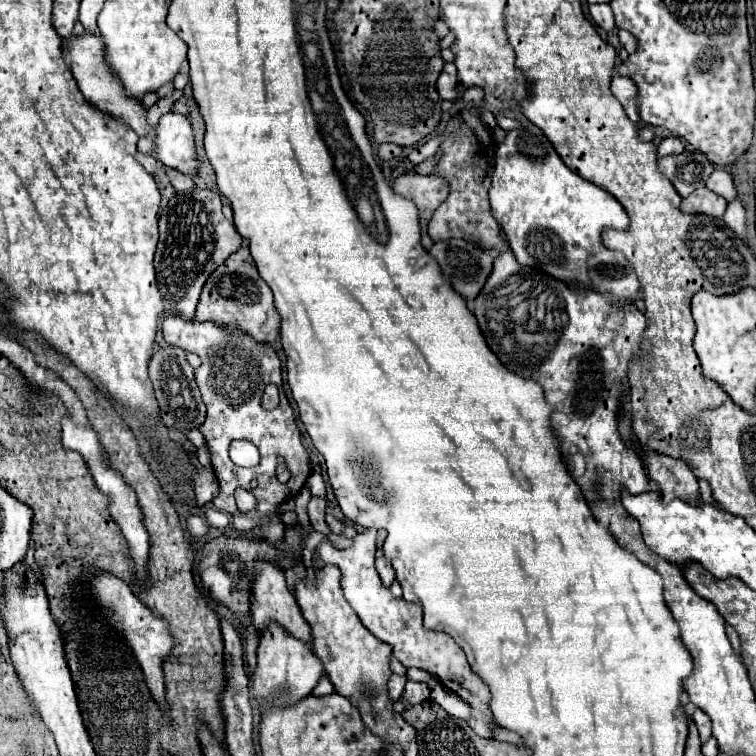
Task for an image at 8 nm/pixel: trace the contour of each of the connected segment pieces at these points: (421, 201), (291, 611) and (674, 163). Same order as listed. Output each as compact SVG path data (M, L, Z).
M402 174L392 182L392 190L408 200L412 200L418 208L420 230L422 230L422 246L428 250L434 242L426 234L428 220L432 218L434 210L446 200L448 184L438 176L420 176L420 174Z
M260 562L258 574L256 574L254 586L252 586L252 596L254 596L254 600L252 600L252 624L258 632L264 632L270 622L276 622L284 632L288 632L296 640L304 640L304 644L312 644L310 626L304 620L304 616L296 604L296 598L288 592L284 572L278 566L272 566L268 562Z
M684 150L682 154L672 156L658 156L658 168L674 184L676 192L682 198L704 186L714 170L708 158L696 150Z

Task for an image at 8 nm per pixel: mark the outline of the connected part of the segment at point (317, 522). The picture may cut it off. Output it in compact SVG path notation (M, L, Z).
M312 498L308 504L308 516L310 516L310 524L316 532L330 534L326 522L324 522L324 508L326 508L326 498Z

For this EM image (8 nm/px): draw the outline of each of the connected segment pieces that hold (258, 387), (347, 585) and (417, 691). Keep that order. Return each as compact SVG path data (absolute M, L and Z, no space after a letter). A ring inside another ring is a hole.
M166 318L162 324L162 336L168 344L180 346L186 352L194 352L202 358L202 366L196 370L196 384L200 388L204 404L208 406L208 418L200 426L200 432L208 442L212 454L212 468L220 482L220 494L212 500L212 504L222 512L238 516L240 510L236 508L234 502L234 490L238 486L250 490L258 498L258 508L246 512L244 516L258 518L262 522L258 526L262 540L278 548L282 544L282 534L284 534L284 524L278 518L278 508L280 504L298 496L312 470L310 458L300 440L300 430L294 420L294 410L288 404L286 396L282 398L280 406L272 412L264 412L260 408L260 396L264 386L270 382L282 386L282 378L280 378L282 366L278 354L272 350L270 344L260 344L238 328L232 326L218 328L216 324L188 322L182 318ZM238 438L250 440L260 450L258 466L240 468L230 460L228 446L232 440ZM278 462L284 462L290 468L290 480L286 484L280 484L276 480ZM252 480L256 480L256 488L250 488Z
M375 528L364 530L358 534L350 548L336 550L328 538L324 538L316 550L314 550L314 564L334 564L342 572L342 590L350 606L356 610L362 624L382 642L392 646L392 656L398 658L406 668L420 668L426 670L442 682L444 688L458 694L464 702L468 702L474 708L474 718L468 722L470 728L490 738L488 720L492 718L488 710L490 690L488 686L470 670L470 664L466 660L466 654L460 646L454 644L454 640L444 632L432 632L424 630L422 626L422 612L418 604L410 604L404 598L394 598L390 590L380 582L380 576L374 568L374 554L376 554L376 539L378 531Z
M406 682L406 688L404 688L404 700L408 704L422 704L430 694L430 688L428 684L422 684L422 682Z

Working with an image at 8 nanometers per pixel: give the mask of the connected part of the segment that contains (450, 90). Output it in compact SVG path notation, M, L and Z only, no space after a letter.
M446 62L440 76L438 76L438 82L436 82L436 90L438 94L444 98L444 100L456 100L458 98L458 80L456 80L456 66L452 62Z

